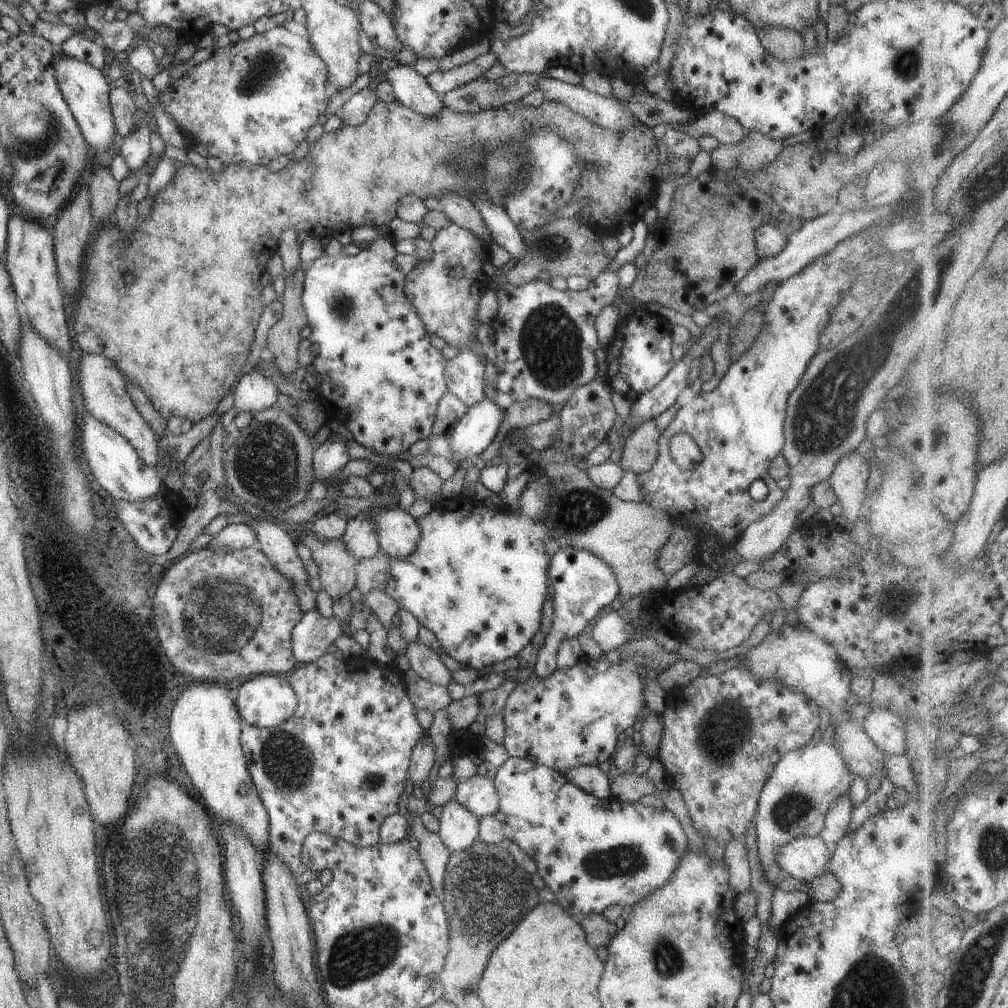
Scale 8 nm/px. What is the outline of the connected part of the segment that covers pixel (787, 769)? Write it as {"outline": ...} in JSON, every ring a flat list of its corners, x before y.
{"outline":[[834,739,810,741,780,758,760,793,755,815,758,857,768,882,776,885,784,877,776,864,776,850,794,838,819,835,825,825,826,812,836,798,850,789,853,778]]}

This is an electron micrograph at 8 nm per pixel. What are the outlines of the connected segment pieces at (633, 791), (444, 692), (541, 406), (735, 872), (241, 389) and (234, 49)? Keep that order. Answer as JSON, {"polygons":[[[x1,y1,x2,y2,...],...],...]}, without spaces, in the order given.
{"polygons":[[[634,772,610,773,611,798,624,803,637,802,641,796,656,793,658,790,646,774,637,775]],[[420,679,413,683,406,683,410,702,416,710,428,710,435,713,438,710,448,708,452,704,452,698,447,685,438,685,427,680]],[[538,398,513,401,505,409,504,420,498,428,498,434,500,438,504,438,506,430,510,428,530,428,532,424,548,420,555,409,552,404]],[[744,837,730,840,726,844,723,862,728,870,728,884,738,895,751,888,750,866,748,865,748,850]],[[256,366,240,379,235,388,234,407,239,412,260,412,277,403,278,386]],[[280,25,267,30,265,33,255,32,250,38,239,39,238,42,228,46,218,45,208,60,192,66,190,72,184,72,184,76,175,79,163,93,159,94,160,98,158,100,160,100,162,108,166,110,166,114,170,114,172,120,178,125,183,138,188,141,188,147,191,142,202,144,202,146,206,146,209,156,216,156,224,165,248,163,254,166,267,167,273,158,293,153,298,148,298,144,306,138,309,129,325,119,324,112,330,102,330,98,326,95,326,86,328,84,328,66,316,54,316,50,310,44,307,36,294,34,284,28,283,25]]]}

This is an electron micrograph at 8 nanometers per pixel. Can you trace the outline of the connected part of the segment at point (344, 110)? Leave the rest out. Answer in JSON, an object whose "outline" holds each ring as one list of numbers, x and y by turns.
{"outline":[[368,86,349,96,349,99,338,111,336,117,338,120,342,118,343,126,358,126,366,122,377,100,378,94,376,94,376,90]]}

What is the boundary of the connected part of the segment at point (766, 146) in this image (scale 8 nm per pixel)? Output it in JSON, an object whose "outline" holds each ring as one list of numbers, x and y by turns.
{"outline":[[756,130,749,131,741,141,713,152,712,167,728,170,730,167,742,170,760,170,772,164,784,148,784,140,768,138]]}

